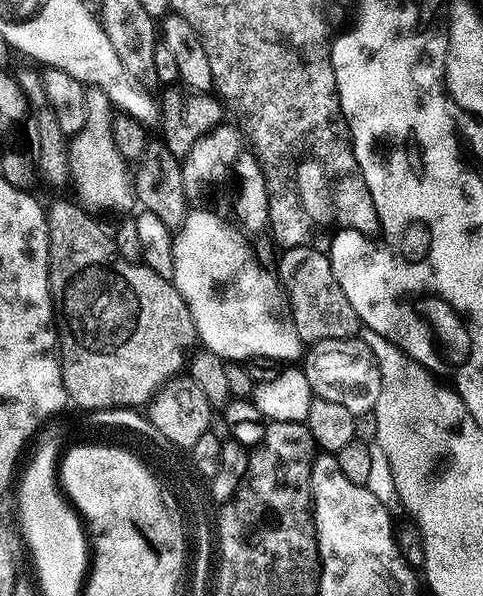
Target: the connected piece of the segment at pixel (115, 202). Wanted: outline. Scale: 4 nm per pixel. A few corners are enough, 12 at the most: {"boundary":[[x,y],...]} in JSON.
{"boundary":[[85,87],[86,126],[68,146],[79,203],[97,213],[138,204],[118,154],[110,98]]}

